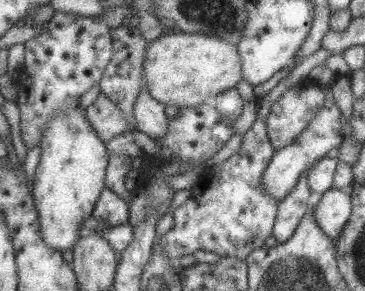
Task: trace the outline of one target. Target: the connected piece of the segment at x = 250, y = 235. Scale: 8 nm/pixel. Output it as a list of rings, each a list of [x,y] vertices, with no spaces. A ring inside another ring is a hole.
[[[256,115],[241,140],[237,153],[219,164],[204,167],[189,189],[190,195],[185,204],[172,211],[173,227],[155,238],[151,253],[163,251],[174,264],[180,256],[192,255],[196,250],[243,260],[252,250],[263,247],[265,238],[271,236],[278,201],[263,191],[260,180],[261,172],[275,149],[267,137],[265,121],[259,115]]]

